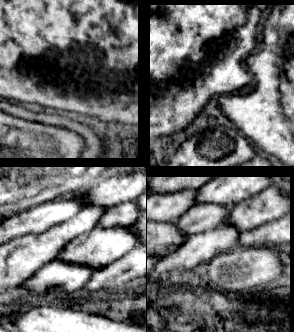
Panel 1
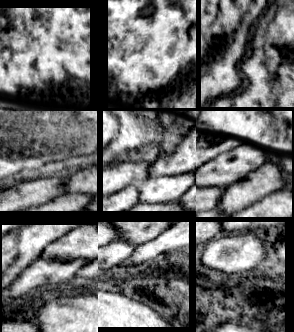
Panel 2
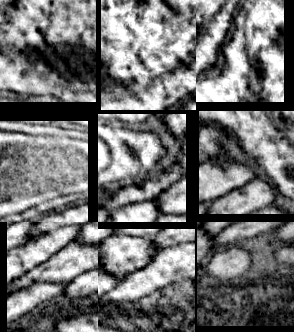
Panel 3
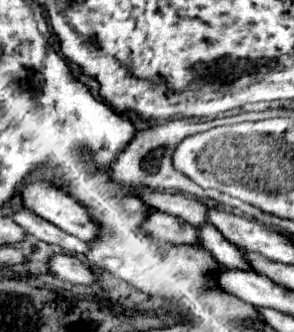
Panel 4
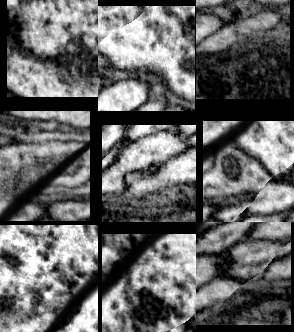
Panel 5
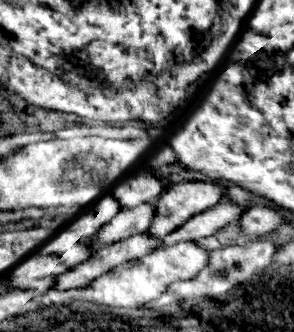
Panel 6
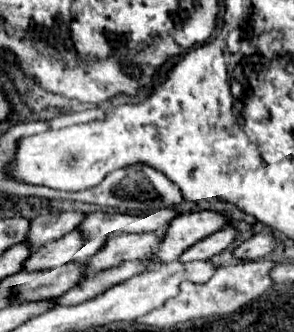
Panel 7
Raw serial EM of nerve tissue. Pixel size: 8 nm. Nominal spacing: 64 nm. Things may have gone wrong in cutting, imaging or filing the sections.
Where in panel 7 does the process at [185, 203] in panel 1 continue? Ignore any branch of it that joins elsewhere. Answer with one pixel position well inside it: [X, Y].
[53, 256]

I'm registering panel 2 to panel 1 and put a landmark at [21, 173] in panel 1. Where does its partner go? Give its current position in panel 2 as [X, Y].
[27, 143]

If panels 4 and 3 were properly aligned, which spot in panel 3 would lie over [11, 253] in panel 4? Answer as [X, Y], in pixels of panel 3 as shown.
[275, 254]

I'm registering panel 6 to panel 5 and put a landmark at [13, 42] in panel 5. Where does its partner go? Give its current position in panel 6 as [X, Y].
[4, 50]

